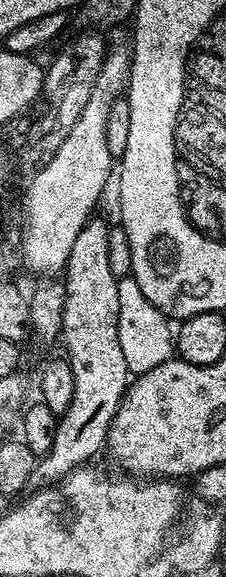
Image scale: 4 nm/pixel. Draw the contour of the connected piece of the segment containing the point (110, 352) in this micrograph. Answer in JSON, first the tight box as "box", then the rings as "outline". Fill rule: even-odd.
{"box":[36,217,132,484],"outline":[[[91,217],[80,236],[76,236],[76,244],[72,244],[72,252],[66,261],[66,300],[60,338],[61,341],[66,341],[66,350],[70,353],[68,361],[76,392],[72,392],[72,404],[68,406],[68,412],[64,412],[58,419],[52,452],[37,459],[36,478],[42,484],[61,482],[79,466],[97,459],[94,457],[103,453],[118,405],[132,381],[124,352],[120,348],[119,278],[108,264],[108,236],[111,227],[106,226],[105,220],[98,217]]]}

